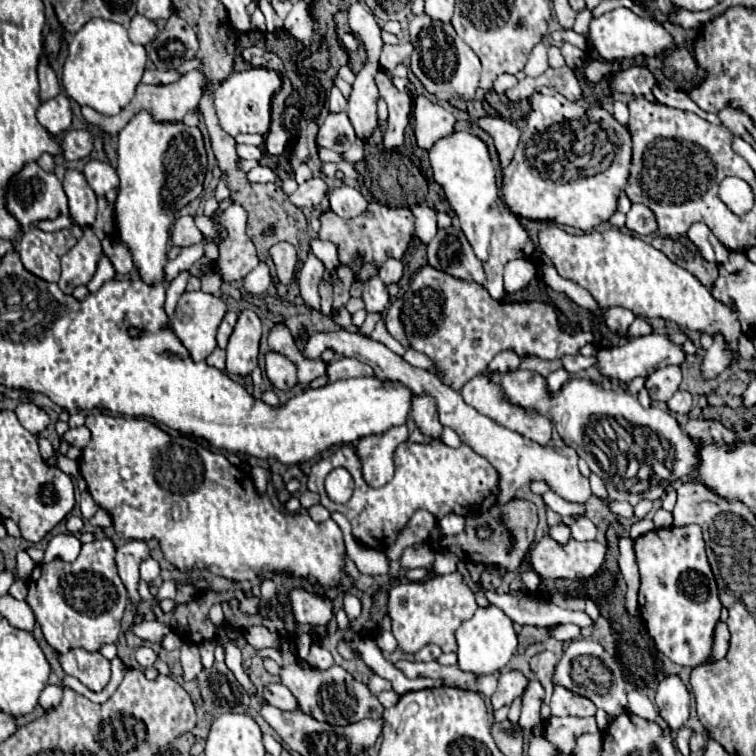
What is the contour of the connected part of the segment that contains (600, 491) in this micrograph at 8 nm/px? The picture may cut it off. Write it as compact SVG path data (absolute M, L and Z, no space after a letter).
M590 473L590 487L592 487L592 493L600 499L606 499L606 487L604 487L604 481L596 475L596 473Z

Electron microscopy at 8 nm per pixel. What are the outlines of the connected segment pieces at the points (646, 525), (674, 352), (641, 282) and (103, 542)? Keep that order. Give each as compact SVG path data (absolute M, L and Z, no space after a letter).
M642 519L632 525L630 530L630 538L635 540L639 536L653 530L655 528L653 521Z
M654 333L654 335L646 335L646 337L638 337L628 341L626 345L620 347L612 347L612 349L600 349L596 353L596 365L598 371L608 377L608 379L616 379L620 383L630 383L634 377L648 377L652 371L660 369L660 367L668 367L668 365L680 365L684 361L684 351L680 349L680 345L674 345L672 341L668 341L666 335Z
M548 225L538 233L538 241L540 241L540 249L554 263L556 271L564 279L570 279L570 281L578 283L580 287L584 287L596 299L598 305L602 305L602 307L618 305L618 307L630 309L634 315L670 319L670 321L678 323L680 327L688 327L690 331L698 331L698 333L708 333L712 337L716 333L722 333L722 337L726 341L726 349L734 357L738 355L738 337L742 335L742 329L740 329L736 309L732 305L726 305L726 303L714 299L712 293L692 273L688 273L686 269L672 263L662 251L654 249L652 245L644 243L642 239L622 233L616 227L602 231L602 233L592 231L592 233L584 233L584 235L570 235L556 225Z
M104 537L104 539L94 539L92 543L84 543L74 563L56 559L52 563L40 563L34 567L30 581L28 581L26 601L36 615L36 621L44 633L44 639L58 653L64 653L72 647L84 647L86 651L98 651L102 643L116 643L118 633L120 633L120 621L128 605L128 591L116 571L114 555L116 555L114 543Z

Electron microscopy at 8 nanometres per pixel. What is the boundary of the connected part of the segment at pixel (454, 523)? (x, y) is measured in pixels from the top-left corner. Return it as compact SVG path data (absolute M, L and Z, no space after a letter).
M454 513L444 515L442 519L438 519L438 529L442 535L456 535L464 529L464 517L454 515Z

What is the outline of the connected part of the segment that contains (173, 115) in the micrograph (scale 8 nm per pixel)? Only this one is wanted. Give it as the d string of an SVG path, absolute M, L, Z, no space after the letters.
M196 69L196 71L190 71L190 73L182 75L178 81L168 83L168 85L138 85L134 99L132 99L132 101L124 107L124 111L120 111L118 115L108 117L108 115L102 115L102 113L94 111L92 107L82 107L82 115L84 115L84 119L86 119L90 125L100 127L106 135L118 135L120 129L122 129L136 113L140 113L140 111L148 111L148 113L152 115L152 119L158 121L158 123L178 123L178 121L182 121L182 117L184 117L188 111L198 109L198 101L200 101L200 95L202 95L202 91L204 91L204 83L206 83L206 79L204 79L202 71Z

